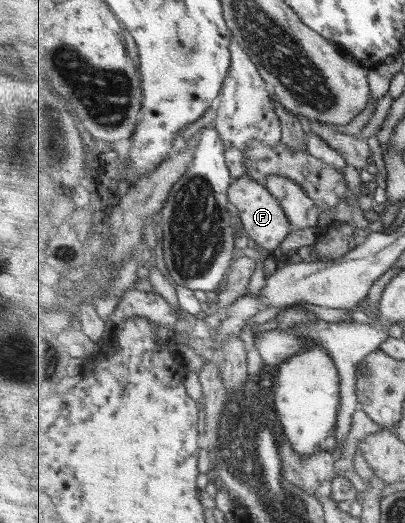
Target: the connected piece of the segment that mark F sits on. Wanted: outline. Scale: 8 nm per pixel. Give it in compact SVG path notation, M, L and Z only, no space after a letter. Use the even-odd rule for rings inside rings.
M246 173L242 177L234 178L229 190L229 199L237 214L238 224L244 229L245 235L263 249L267 251L278 249L278 246L282 246L284 241L292 235L291 231L294 227L284 211L283 204L276 199L275 195L272 195L266 185L251 175Z

